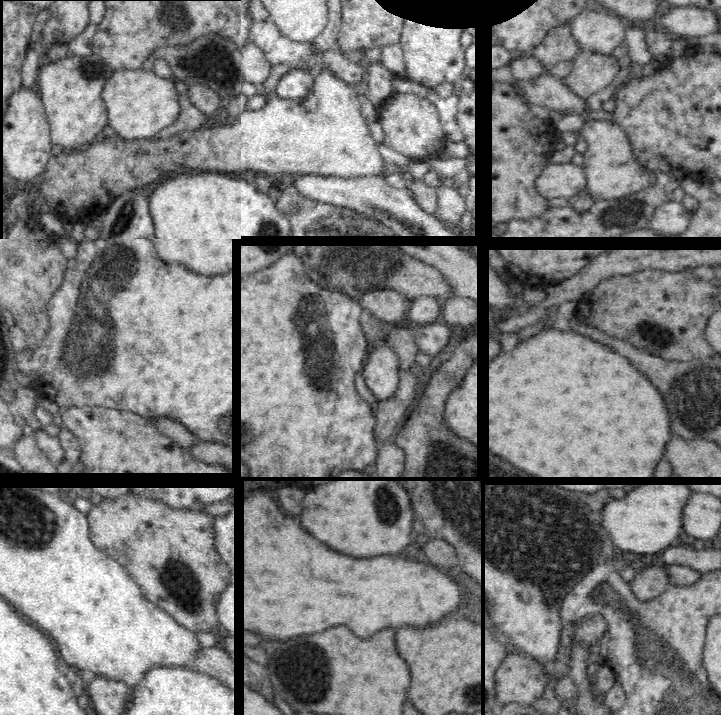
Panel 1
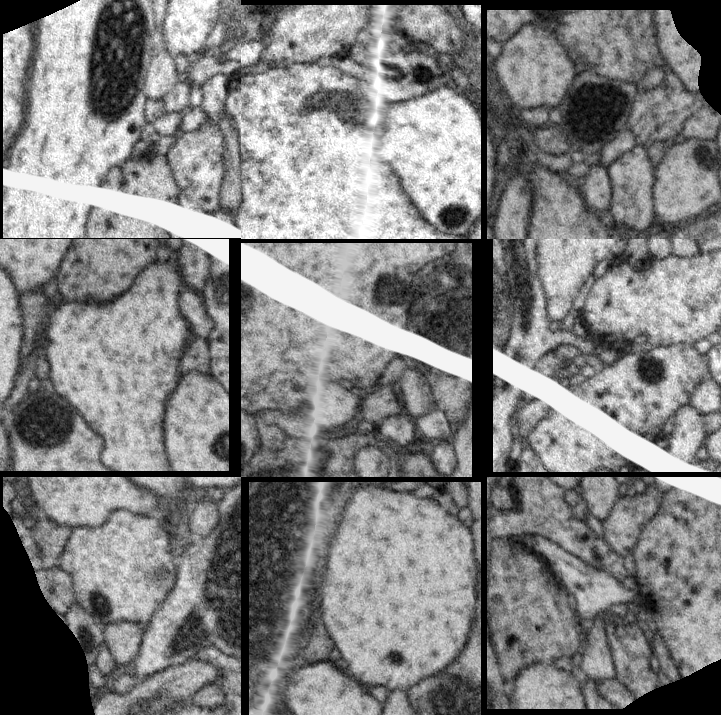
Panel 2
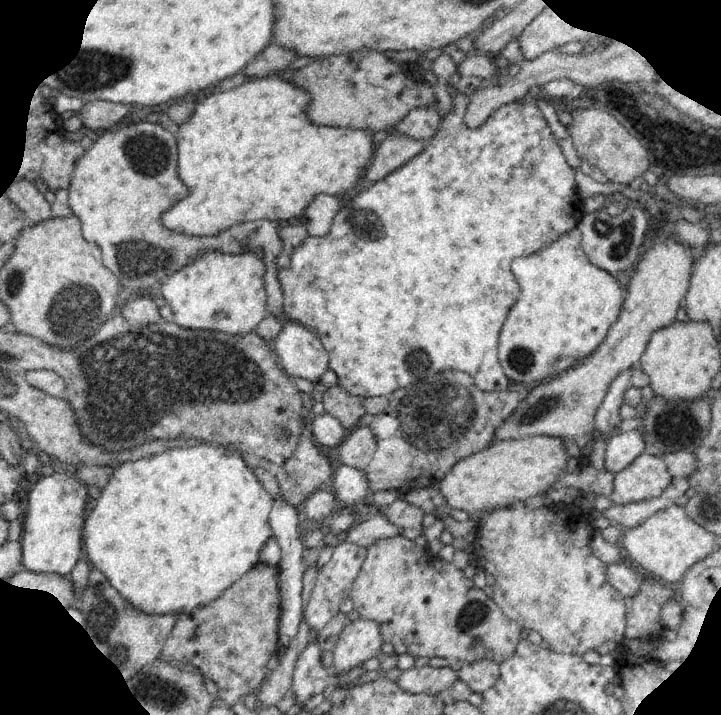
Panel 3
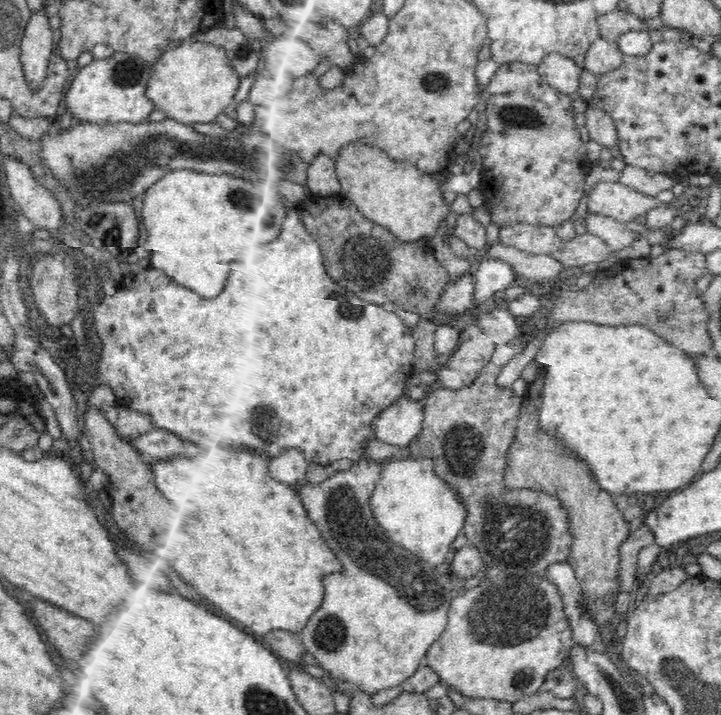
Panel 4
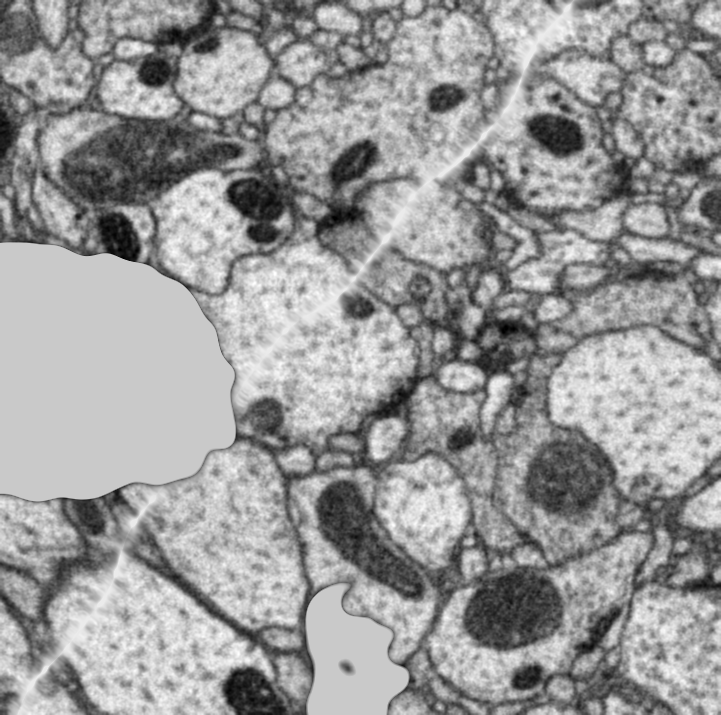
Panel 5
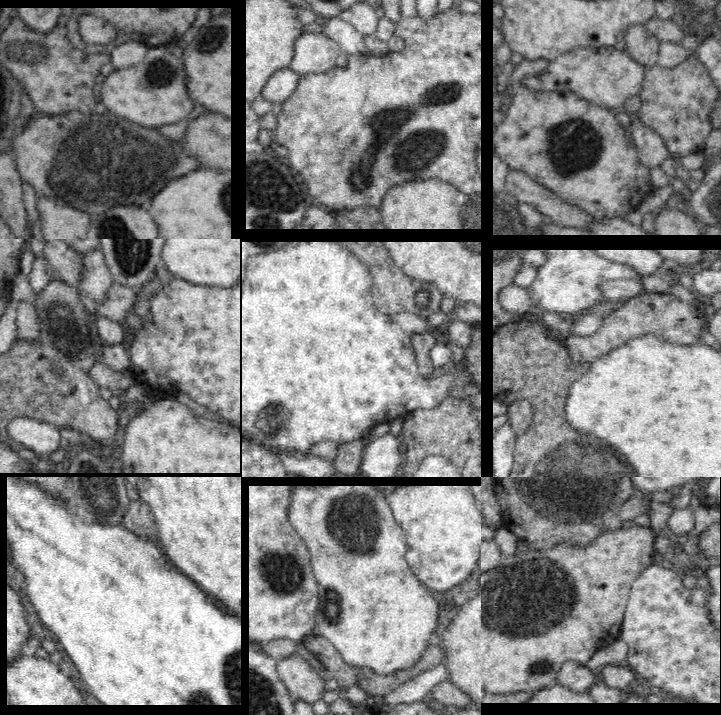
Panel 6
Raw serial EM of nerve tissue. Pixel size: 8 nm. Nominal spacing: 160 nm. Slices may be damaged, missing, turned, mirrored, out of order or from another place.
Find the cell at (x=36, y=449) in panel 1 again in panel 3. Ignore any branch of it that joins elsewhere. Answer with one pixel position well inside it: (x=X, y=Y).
(x=492, y=40)

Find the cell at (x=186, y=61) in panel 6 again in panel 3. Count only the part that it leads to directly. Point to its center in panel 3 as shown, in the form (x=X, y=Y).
(x=681, y=359)

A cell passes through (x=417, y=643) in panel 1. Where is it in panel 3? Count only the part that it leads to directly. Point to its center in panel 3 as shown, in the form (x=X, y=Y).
(x=53, y=282)

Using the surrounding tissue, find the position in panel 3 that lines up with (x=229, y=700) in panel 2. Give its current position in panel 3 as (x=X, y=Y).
(x=17, y=429)

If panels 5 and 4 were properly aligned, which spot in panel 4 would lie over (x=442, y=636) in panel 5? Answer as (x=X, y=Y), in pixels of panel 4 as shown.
(x=451, y=637)

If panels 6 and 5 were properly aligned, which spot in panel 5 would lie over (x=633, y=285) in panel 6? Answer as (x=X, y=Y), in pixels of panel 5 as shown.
(x=625, y=273)

